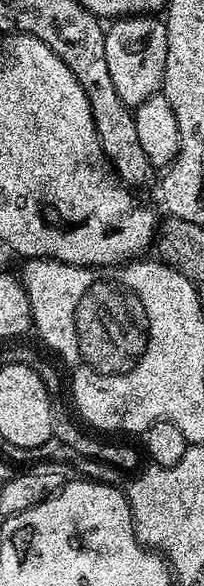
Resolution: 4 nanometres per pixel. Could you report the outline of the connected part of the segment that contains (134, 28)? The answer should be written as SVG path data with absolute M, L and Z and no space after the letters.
M129 16L117 18L104 32L106 64L110 68L110 80L114 80L114 89L118 92L119 99L129 108L141 106L164 85L168 33L164 22L156 18L159 17Z

